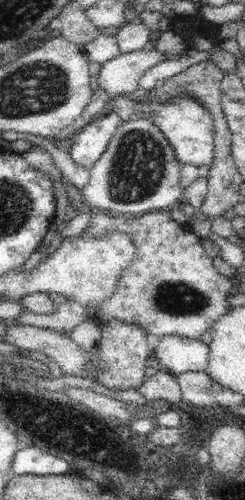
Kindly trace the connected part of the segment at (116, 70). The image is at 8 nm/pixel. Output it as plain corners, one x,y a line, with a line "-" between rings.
145,48
110,59
100,65
97,82
108,95
130,96
137,87
145,71
165,59
156,49

